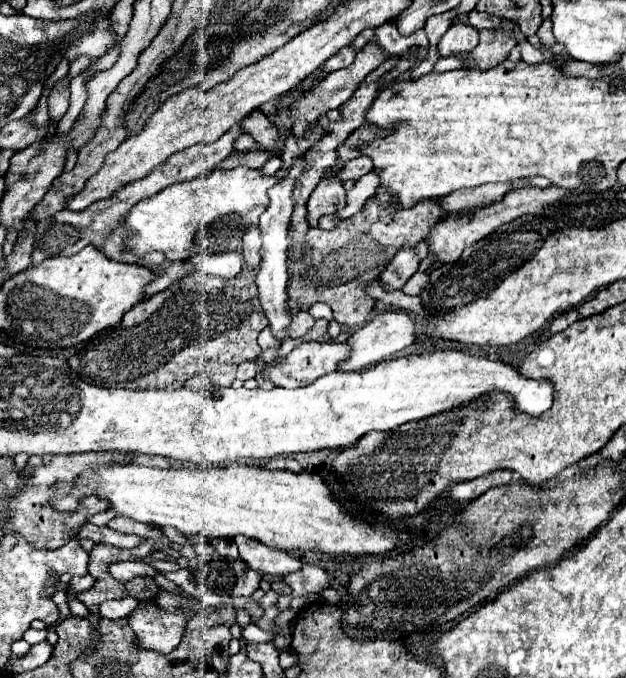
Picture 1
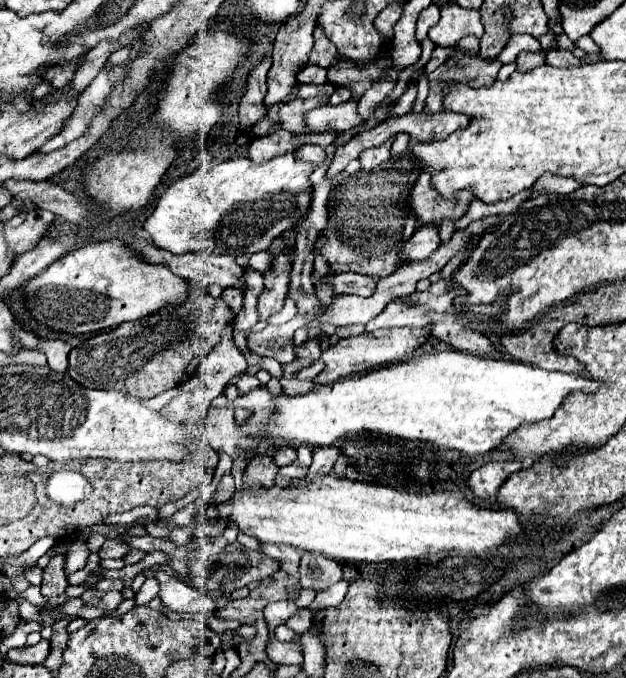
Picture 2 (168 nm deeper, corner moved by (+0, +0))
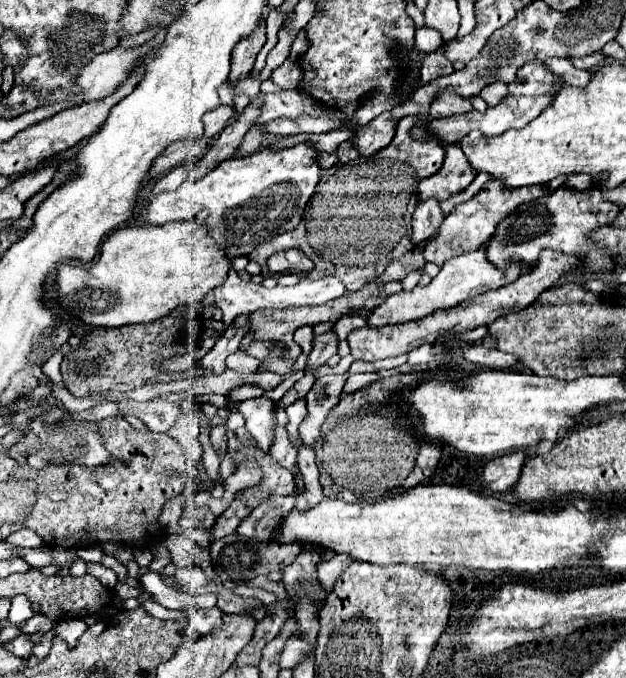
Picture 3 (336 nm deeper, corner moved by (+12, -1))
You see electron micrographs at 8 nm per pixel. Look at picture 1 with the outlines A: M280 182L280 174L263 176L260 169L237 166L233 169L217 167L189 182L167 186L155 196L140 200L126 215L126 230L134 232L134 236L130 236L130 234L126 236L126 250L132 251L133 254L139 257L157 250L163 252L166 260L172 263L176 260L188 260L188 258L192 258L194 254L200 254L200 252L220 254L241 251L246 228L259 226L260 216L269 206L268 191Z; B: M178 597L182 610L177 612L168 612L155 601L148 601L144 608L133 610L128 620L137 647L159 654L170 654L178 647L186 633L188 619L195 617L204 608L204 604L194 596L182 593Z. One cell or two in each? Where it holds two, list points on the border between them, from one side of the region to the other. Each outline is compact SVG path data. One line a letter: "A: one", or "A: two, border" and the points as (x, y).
A: one
B: one

